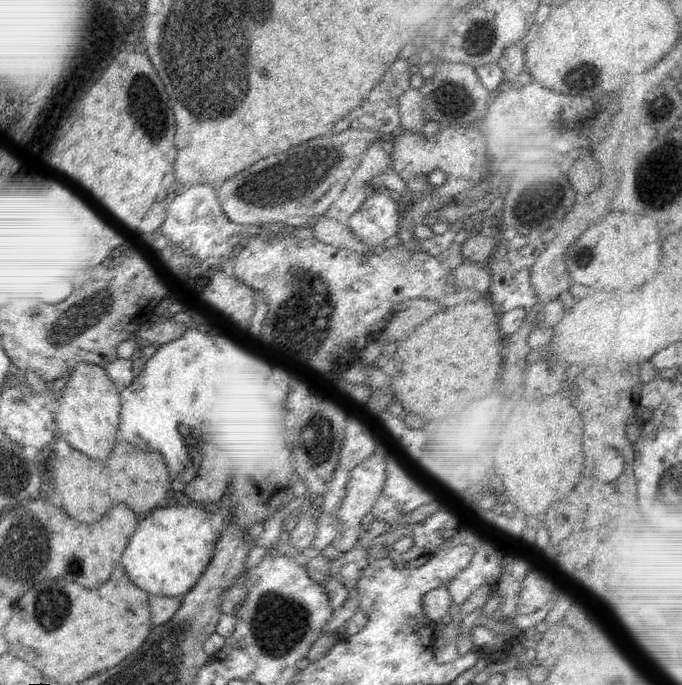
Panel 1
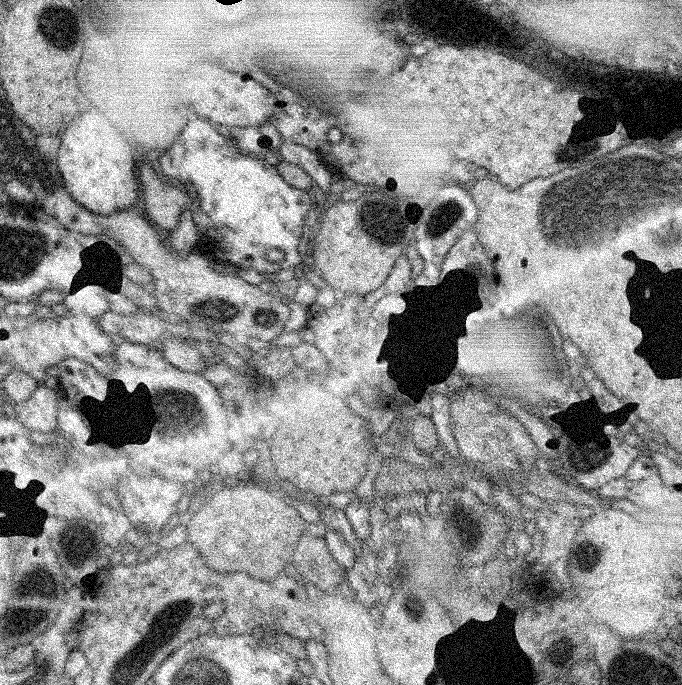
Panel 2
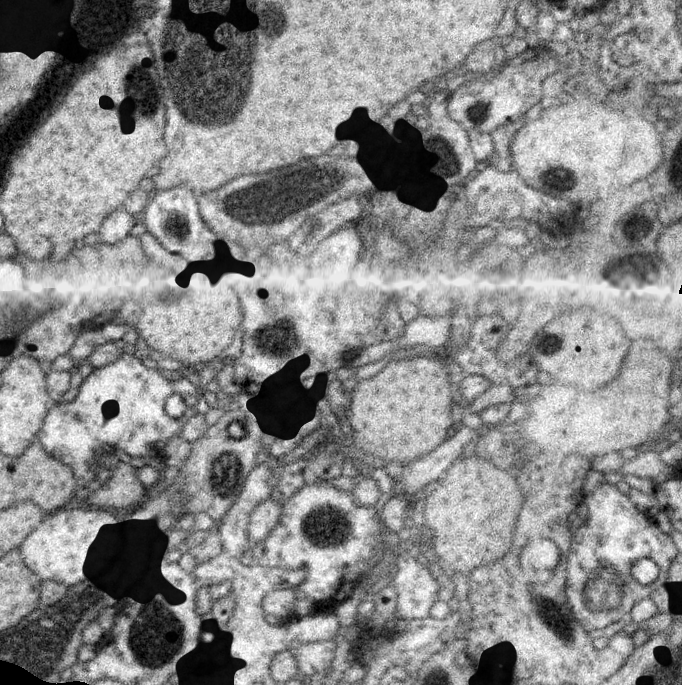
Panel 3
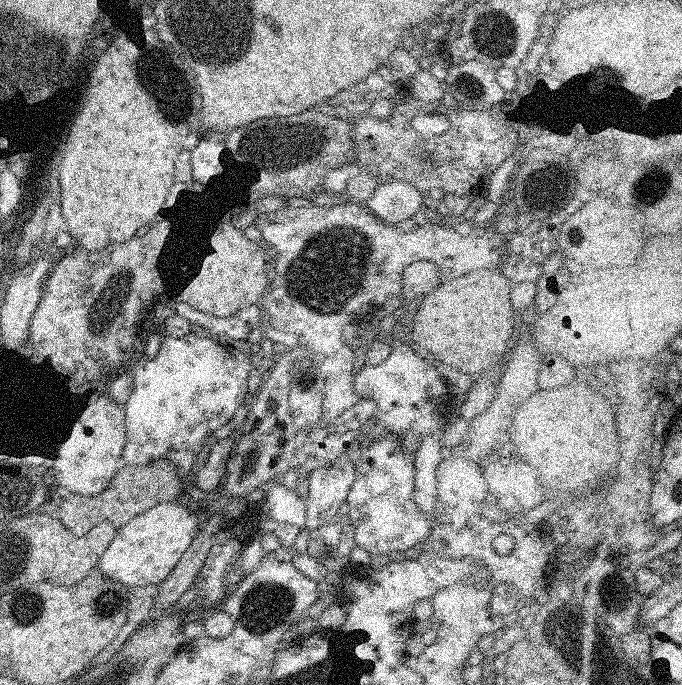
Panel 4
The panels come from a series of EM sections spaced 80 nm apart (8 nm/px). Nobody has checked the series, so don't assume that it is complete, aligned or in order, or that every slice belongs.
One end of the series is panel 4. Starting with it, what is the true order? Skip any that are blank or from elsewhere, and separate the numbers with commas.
4, 1, 3, 2

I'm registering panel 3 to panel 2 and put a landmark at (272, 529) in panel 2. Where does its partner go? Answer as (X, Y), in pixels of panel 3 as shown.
(474, 480)

